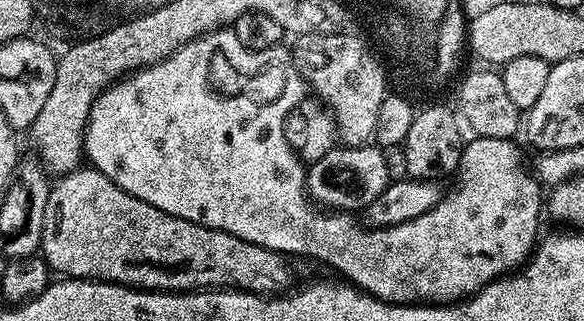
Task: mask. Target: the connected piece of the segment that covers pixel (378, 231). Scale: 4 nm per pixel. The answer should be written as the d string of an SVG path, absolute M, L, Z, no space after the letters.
M232 29L220 31L208 31L207 34L193 39L187 45L171 53L157 64L151 64L141 70L126 74L120 81L113 83L102 91L94 101L90 110L90 117L84 131L84 158L98 171L102 171L115 185L119 185L127 193L171 213L175 217L183 217L187 221L195 221L204 227L211 229L223 229L223 233L231 233L235 237L243 237L243 241L251 241L255 245L263 245L263 249L279 251L286 257L293 255L310 255L329 267L338 271L342 280L348 281L358 291L364 291L366 295L373 295L376 299L382 299L385 303L423 303L426 305L448 305L463 299L468 299L476 291L482 291L488 283L494 283L522 267L529 262L538 242L537 226L541 223L541 211L543 215L543 195L541 199L542 184L532 170L525 168L525 159L521 151L516 147L513 139L483 139L473 137L462 146L461 164L457 166L455 180L457 184L453 192L446 194L430 211L423 213L423 217L415 217L411 221L403 221L403 225L394 227L368 228L357 223L352 214L328 209L318 209L311 202L309 192L305 190L306 164L291 149L291 145L285 136L285 118L291 109L296 107L303 98L303 80L293 65L292 58L281 52L280 46L268 49L257 49L252 52L253 67L257 72L248 75L248 61L250 52L241 46L239 37Z

